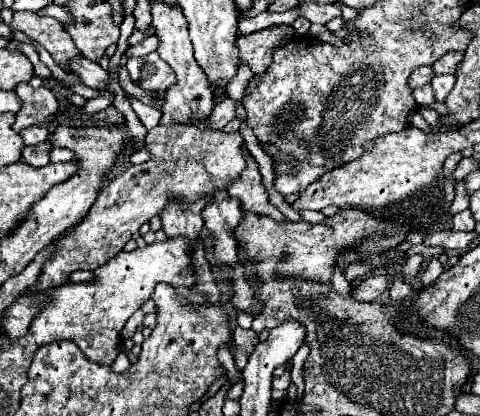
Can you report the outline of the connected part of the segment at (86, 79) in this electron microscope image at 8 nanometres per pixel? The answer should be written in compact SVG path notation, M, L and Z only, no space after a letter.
M75 57L71 59L69 63L69 73L73 73L75 77L81 79L83 85L87 87L93 87L93 89L99 89L107 83L107 77L109 73L105 69L101 69L95 61L89 61L85 57Z

